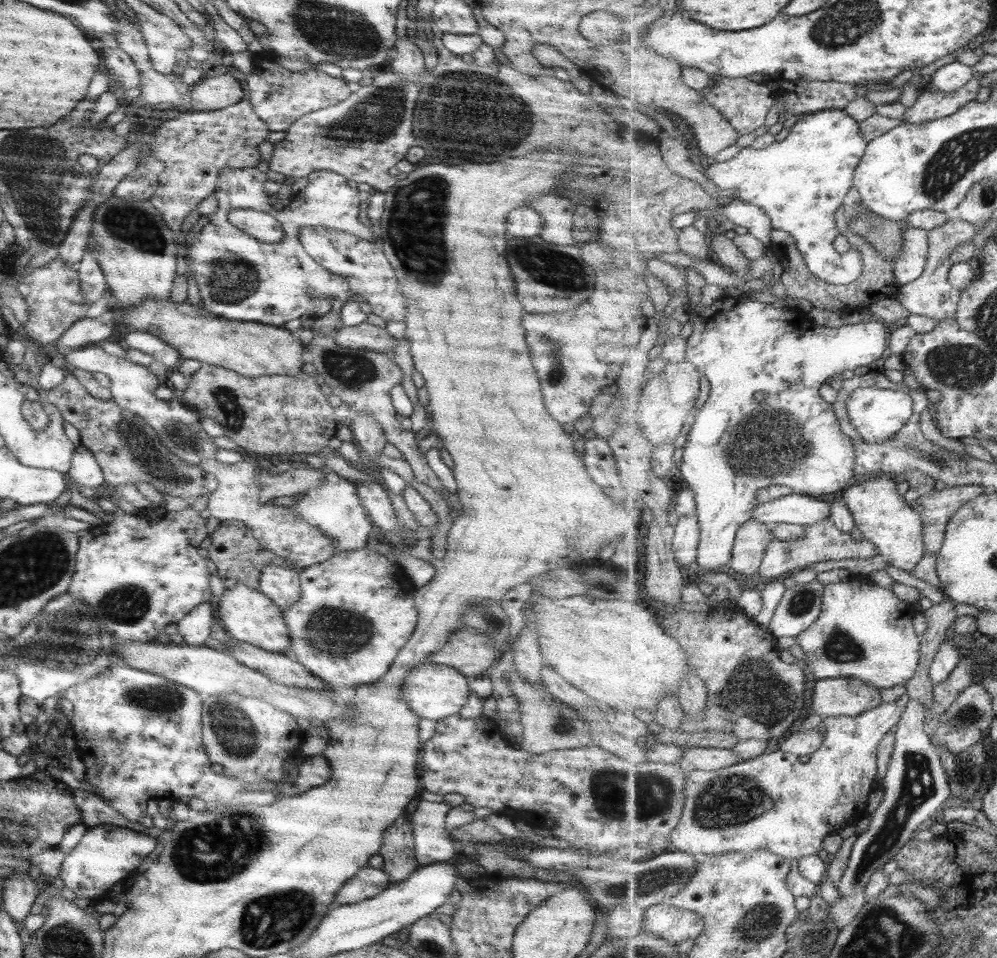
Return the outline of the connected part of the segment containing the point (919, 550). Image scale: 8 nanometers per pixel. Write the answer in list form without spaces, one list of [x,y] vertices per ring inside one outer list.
[[[891,476],[871,478],[851,485],[843,491],[842,499],[852,510],[856,527],[864,538],[874,542],[881,555],[888,558],[889,564],[909,572],[926,554],[925,524],[923,515],[914,510],[912,503],[897,488],[898,480]]]

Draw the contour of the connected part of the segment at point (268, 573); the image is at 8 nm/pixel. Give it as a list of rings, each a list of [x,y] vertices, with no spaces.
[[[273,564],[264,566],[258,578],[258,591],[283,610],[298,599],[298,571]]]

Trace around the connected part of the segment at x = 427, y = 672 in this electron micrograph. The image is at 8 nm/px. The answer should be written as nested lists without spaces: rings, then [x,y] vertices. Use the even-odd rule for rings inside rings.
[[[428,662],[407,673],[401,684],[403,688],[401,696],[403,702],[407,702],[407,708],[419,714],[419,719],[439,721],[447,716],[458,715],[465,700],[471,694],[468,690],[469,681],[453,668]]]

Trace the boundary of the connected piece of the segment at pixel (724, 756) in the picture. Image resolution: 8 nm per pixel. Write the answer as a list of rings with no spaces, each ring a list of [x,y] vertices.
[[[683,747],[685,764],[690,768],[701,770],[719,770],[742,761],[742,758],[725,748],[685,748]]]

